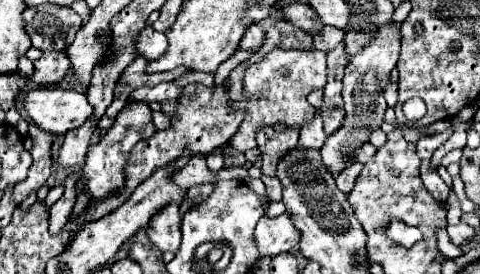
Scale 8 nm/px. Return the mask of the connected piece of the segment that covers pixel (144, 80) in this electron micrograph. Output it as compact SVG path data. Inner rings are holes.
M137 57L121 75L117 87L115 87L115 99L111 103L111 107L107 107L103 119L99 121L99 129L107 131L111 127L111 123L115 121L115 115L125 107L127 103L127 97L133 89L137 87L155 87L163 81L175 81L177 77L181 75L187 75L187 67L177 67L175 71L167 71L167 73L147 73L145 67L147 67L147 59L143 57Z

